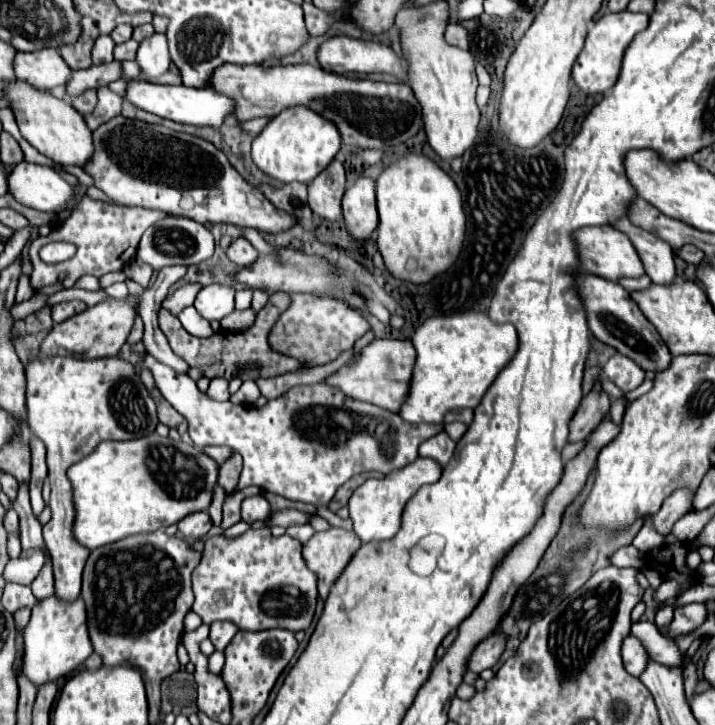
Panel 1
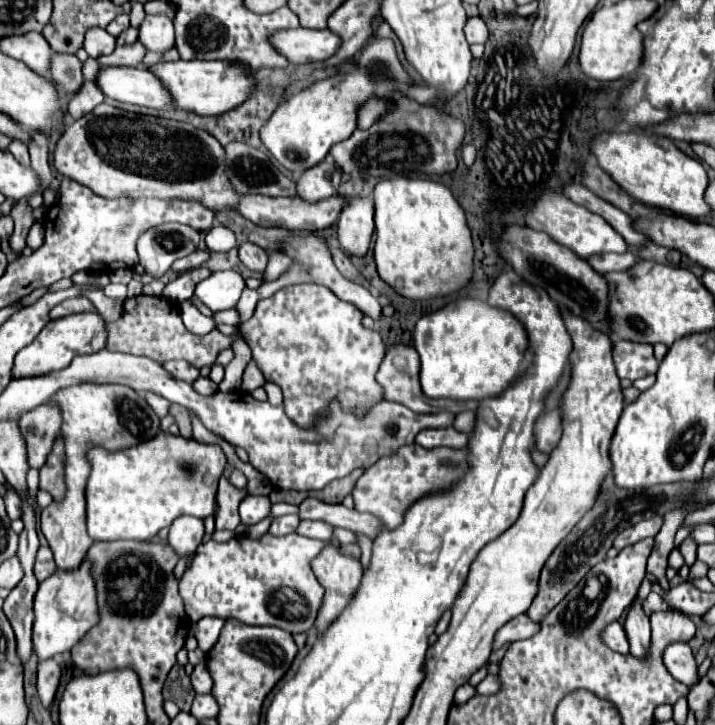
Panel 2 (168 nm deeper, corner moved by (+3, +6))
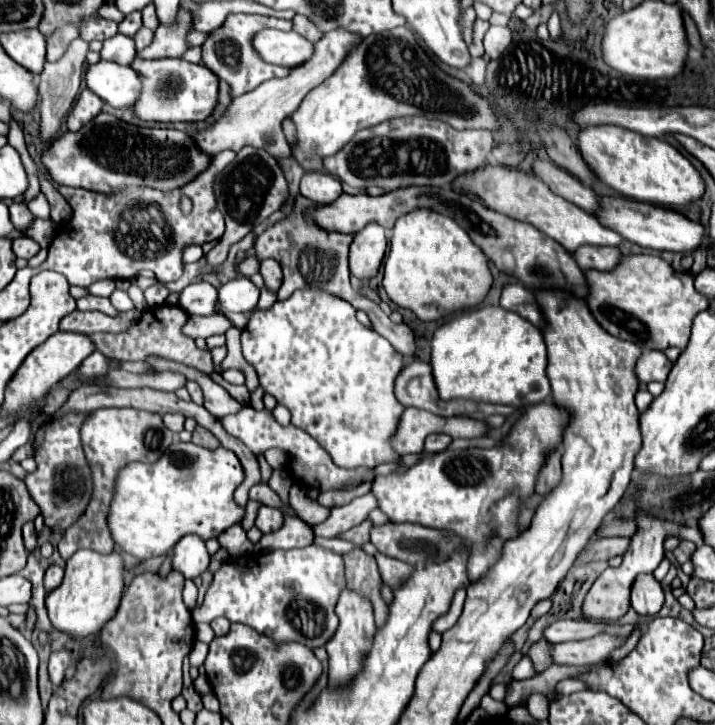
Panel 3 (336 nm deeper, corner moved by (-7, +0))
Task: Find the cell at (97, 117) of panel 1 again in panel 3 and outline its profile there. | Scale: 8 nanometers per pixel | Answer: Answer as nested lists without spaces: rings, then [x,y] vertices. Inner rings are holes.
[[[84,89],[66,117],[66,127],[70,131],[78,131],[82,125],[92,121],[100,111],[102,111],[102,99],[98,99],[98,95],[94,95],[92,91]]]

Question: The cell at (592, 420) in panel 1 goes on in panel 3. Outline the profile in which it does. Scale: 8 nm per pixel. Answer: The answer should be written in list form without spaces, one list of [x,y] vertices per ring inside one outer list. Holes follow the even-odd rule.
[[[556,449],[554,453],[548,455],[542,471],[540,471],[540,477],[538,477],[538,483],[536,483],[536,493],[546,497],[556,485],[558,485],[558,479],[562,479],[562,467],[560,467],[560,457],[562,457],[562,449]]]

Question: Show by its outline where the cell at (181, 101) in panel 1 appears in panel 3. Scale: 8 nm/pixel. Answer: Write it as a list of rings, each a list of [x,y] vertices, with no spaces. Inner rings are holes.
[[[98,61],[88,65],[84,81],[92,93],[118,109],[132,107],[142,87],[142,81],[132,71],[132,67],[124,67],[112,61]]]

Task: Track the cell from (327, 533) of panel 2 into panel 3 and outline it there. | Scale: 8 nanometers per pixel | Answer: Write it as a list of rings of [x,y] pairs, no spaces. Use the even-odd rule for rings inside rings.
[[[368,493],[364,497],[354,499],[352,503],[344,505],[344,507],[334,507],[330,517],[314,527],[314,535],[318,537],[336,537],[344,531],[348,531],[350,527],[362,523],[364,519],[368,519],[370,511],[378,507],[378,501],[374,499],[374,493]]]

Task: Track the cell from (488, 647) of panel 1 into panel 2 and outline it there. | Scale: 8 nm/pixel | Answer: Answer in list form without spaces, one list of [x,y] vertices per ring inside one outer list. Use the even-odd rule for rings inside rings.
[[[518,615],[512,621],[508,621],[504,627],[500,627],[494,635],[494,643],[492,643],[492,651],[500,649],[504,643],[512,643],[518,639],[528,639],[532,637],[536,631],[540,629],[538,623],[532,623],[528,619],[528,615]]]

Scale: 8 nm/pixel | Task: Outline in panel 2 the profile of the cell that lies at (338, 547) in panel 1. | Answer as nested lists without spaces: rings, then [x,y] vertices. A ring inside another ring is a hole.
[[[326,541],[322,553],[312,559],[312,571],[324,587],[324,601],[316,619],[318,633],[322,633],[340,611],[348,605],[360,585],[362,563],[356,557],[346,557],[340,545]]]

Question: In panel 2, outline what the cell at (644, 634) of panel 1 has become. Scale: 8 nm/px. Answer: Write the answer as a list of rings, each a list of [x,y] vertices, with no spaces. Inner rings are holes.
[[[678,641],[678,643],[670,643],[664,653],[662,653],[662,661],[666,665],[666,669],[670,671],[670,675],[674,679],[678,679],[680,683],[692,687],[696,683],[696,661],[694,655],[688,647],[688,643]]]

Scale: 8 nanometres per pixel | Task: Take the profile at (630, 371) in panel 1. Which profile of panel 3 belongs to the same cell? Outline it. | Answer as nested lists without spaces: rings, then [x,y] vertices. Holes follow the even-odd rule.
[[[644,351],[636,365],[636,373],[642,383],[650,383],[650,381],[664,383],[670,369],[672,369],[672,361],[662,351]]]

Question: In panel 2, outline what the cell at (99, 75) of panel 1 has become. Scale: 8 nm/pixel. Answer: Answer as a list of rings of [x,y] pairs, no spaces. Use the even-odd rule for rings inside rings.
[[[140,41],[124,47],[116,47],[114,53],[104,55],[98,59],[100,67],[138,67],[142,63],[142,57],[146,55],[146,49]]]

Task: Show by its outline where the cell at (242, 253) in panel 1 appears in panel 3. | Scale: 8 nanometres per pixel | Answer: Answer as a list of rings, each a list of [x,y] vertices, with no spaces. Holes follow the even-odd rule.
[[[264,259],[262,267],[260,267],[260,273],[264,277],[266,289],[276,293],[280,289],[280,283],[282,283],[282,269],[280,269],[280,265],[274,259]]]

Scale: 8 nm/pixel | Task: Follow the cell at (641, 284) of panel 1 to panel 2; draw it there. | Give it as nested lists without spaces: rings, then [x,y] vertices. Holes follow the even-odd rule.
[[[626,251],[626,253],[620,253],[620,255],[618,253],[602,253],[602,255],[596,255],[596,257],[590,257],[588,263],[594,265],[594,269],[598,273],[610,273],[610,271],[630,269],[636,263],[636,259],[630,251]]]

